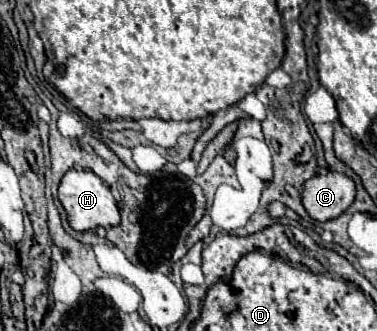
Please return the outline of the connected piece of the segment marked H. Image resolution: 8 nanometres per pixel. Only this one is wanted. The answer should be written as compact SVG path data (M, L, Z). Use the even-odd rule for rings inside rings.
M71 168L59 184L59 202L69 214L69 224L75 230L97 230L99 226L117 226L121 222L119 218L119 206L107 188L107 184L93 174L91 170L75 170Z

